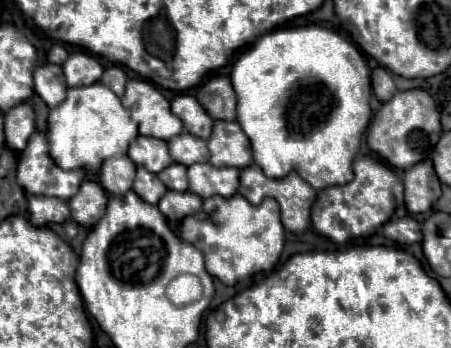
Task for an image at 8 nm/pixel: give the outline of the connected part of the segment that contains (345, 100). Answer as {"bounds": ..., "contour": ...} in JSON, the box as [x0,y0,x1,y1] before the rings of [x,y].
{"bounds":[230,25,372,191],"contour":[[[320,25],[276,29],[262,35],[260,41],[238,57],[230,79],[238,97],[236,121],[252,143],[254,163],[264,169],[266,177],[280,179],[296,171],[316,191],[352,181],[352,159],[360,149],[362,133],[372,117],[370,69],[354,43]]]}

